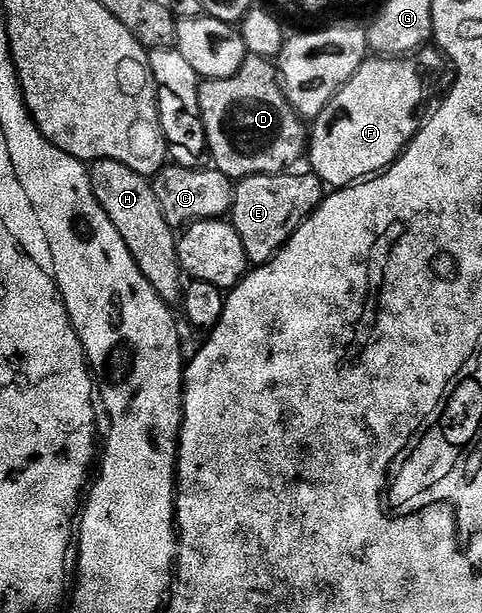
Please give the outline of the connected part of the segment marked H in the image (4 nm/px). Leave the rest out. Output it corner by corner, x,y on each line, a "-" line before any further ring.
110,159
96,160
89,167
89,176
95,201
99,201
103,213
111,217
111,225
119,229
119,237
123,237
123,245
127,245
131,257
135,257
143,277
162,300
176,302
183,287
183,272
177,259
178,236
175,229
167,225
167,217
163,217
152,182
146,176
135,173
135,169
127,169
127,165
119,165
119,161

